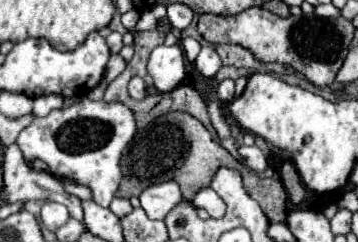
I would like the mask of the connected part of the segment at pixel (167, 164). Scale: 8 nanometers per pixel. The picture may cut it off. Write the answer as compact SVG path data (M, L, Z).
M167 113L159 117L153 125L137 131L133 141L123 151L121 169L123 169L123 181L119 185L117 197L137 197L145 187L155 183L165 183L169 179L177 181L181 185L181 193L185 201L191 201L199 189L207 187L213 181L213 175L217 173L217 167L233 167L241 173L245 191L257 201L261 201L261 209L269 217L271 223L285 223L287 217L287 191L279 179L269 179L269 197L263 197L259 191L259 177L253 173L247 165L239 163L227 149L219 145L219 141L213 139L213 135L189 113Z

